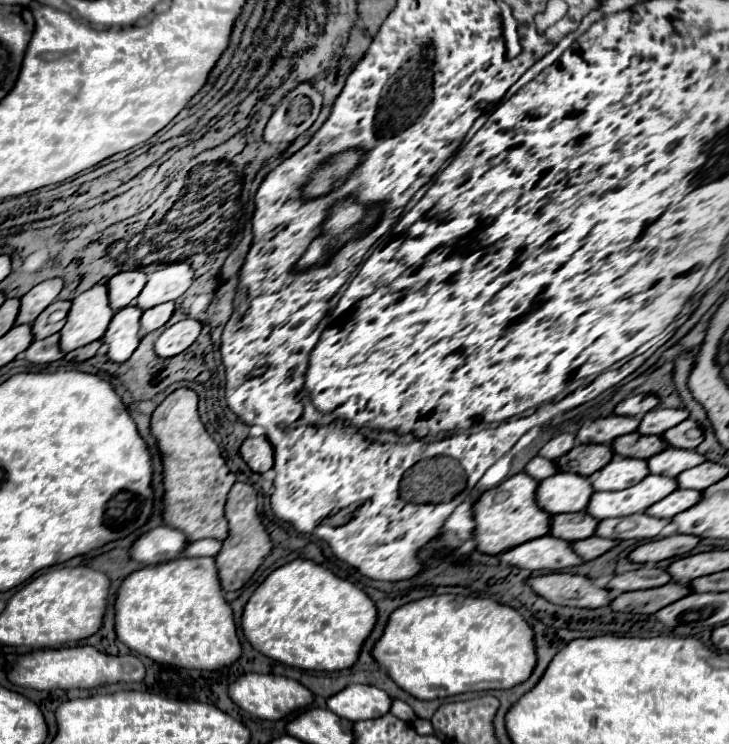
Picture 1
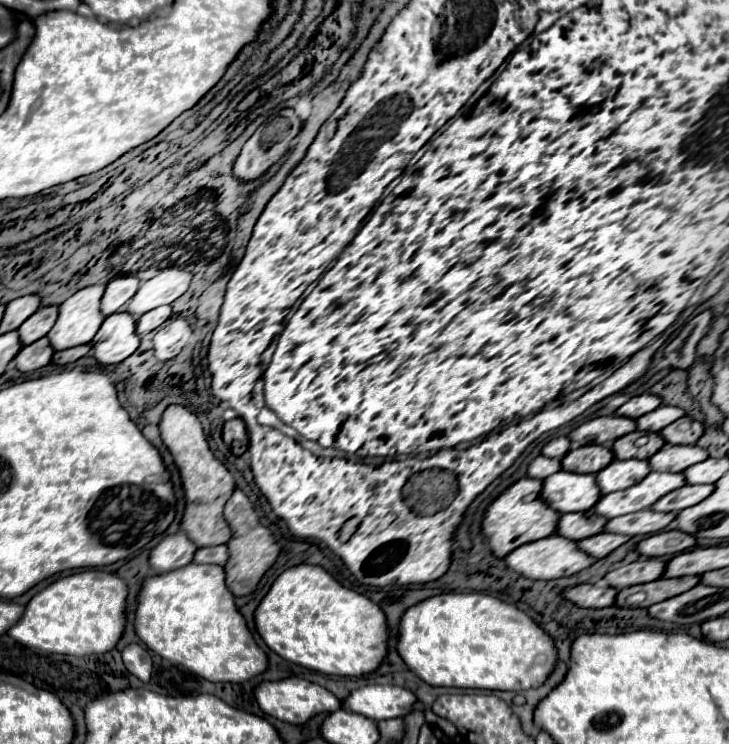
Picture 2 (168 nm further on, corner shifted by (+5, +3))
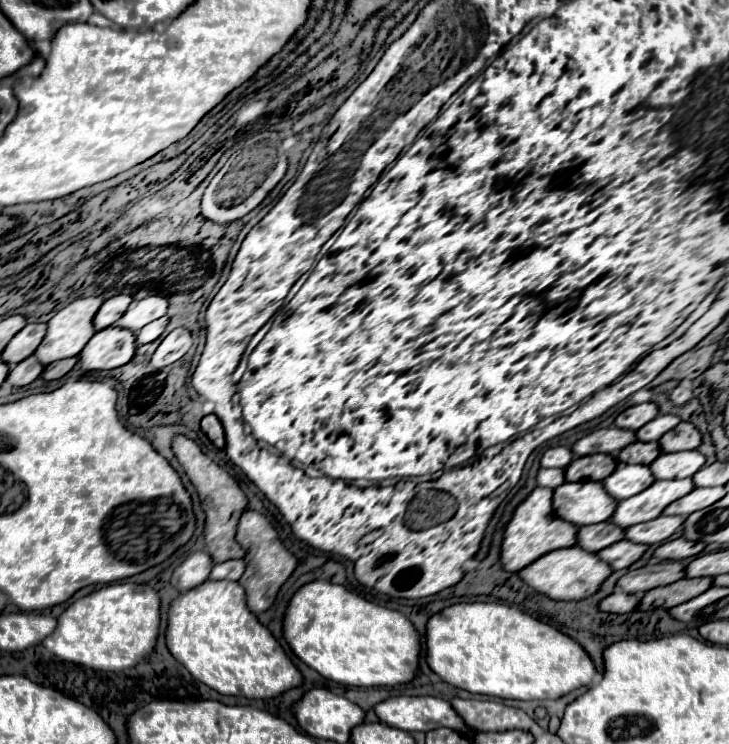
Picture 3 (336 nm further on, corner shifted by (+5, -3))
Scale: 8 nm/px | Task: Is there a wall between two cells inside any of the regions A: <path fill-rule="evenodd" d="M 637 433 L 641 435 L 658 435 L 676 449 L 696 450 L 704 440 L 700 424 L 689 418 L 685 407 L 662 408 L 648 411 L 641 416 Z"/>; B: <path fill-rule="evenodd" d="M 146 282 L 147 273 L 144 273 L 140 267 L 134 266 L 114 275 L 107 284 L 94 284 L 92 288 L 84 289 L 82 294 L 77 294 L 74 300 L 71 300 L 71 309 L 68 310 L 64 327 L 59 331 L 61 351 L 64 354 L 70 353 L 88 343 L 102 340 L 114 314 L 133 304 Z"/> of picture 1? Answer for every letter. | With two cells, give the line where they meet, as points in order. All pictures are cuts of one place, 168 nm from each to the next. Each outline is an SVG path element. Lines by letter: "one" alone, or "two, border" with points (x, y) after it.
A: two, border (688, 418), (671, 426), (661, 436)
B: two, border (107, 284), (108, 304), (115, 313)

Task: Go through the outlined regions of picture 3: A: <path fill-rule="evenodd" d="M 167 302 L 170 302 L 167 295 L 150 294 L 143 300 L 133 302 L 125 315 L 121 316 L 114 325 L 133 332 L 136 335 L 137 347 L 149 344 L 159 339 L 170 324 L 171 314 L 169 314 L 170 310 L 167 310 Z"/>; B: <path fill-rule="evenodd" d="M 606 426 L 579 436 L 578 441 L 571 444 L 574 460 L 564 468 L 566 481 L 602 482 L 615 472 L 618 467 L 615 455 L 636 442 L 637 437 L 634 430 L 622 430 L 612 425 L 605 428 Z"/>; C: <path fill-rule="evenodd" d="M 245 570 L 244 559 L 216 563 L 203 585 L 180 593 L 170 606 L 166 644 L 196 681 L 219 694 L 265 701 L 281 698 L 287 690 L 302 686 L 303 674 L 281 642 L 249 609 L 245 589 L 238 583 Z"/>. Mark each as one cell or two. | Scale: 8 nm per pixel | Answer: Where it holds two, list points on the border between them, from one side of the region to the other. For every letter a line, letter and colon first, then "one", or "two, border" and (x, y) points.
A: two, border (168, 314), (157, 317), (134, 333)
B: two, border (614, 456), (598, 452), (574, 459)
C: two, border (210, 579), (224, 579), (237, 581)

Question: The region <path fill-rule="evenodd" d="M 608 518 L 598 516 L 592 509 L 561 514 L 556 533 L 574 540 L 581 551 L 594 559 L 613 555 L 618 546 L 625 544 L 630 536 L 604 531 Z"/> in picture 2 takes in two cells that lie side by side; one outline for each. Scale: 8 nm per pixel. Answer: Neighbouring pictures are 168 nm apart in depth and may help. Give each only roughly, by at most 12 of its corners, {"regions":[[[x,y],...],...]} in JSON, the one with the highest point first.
{"regions":[[[592,509],[561,514],[556,533],[583,540],[604,532]],[[599,532],[578,540],[594,559],[613,555],[630,536]]]}

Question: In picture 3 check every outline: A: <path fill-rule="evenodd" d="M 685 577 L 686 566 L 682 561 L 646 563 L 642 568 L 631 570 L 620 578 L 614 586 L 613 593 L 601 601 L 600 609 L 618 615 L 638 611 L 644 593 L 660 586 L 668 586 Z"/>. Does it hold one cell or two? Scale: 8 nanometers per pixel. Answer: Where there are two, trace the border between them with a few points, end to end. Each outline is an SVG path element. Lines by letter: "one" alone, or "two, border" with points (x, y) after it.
A: two, border (614, 591), (629, 593), (643, 593)

